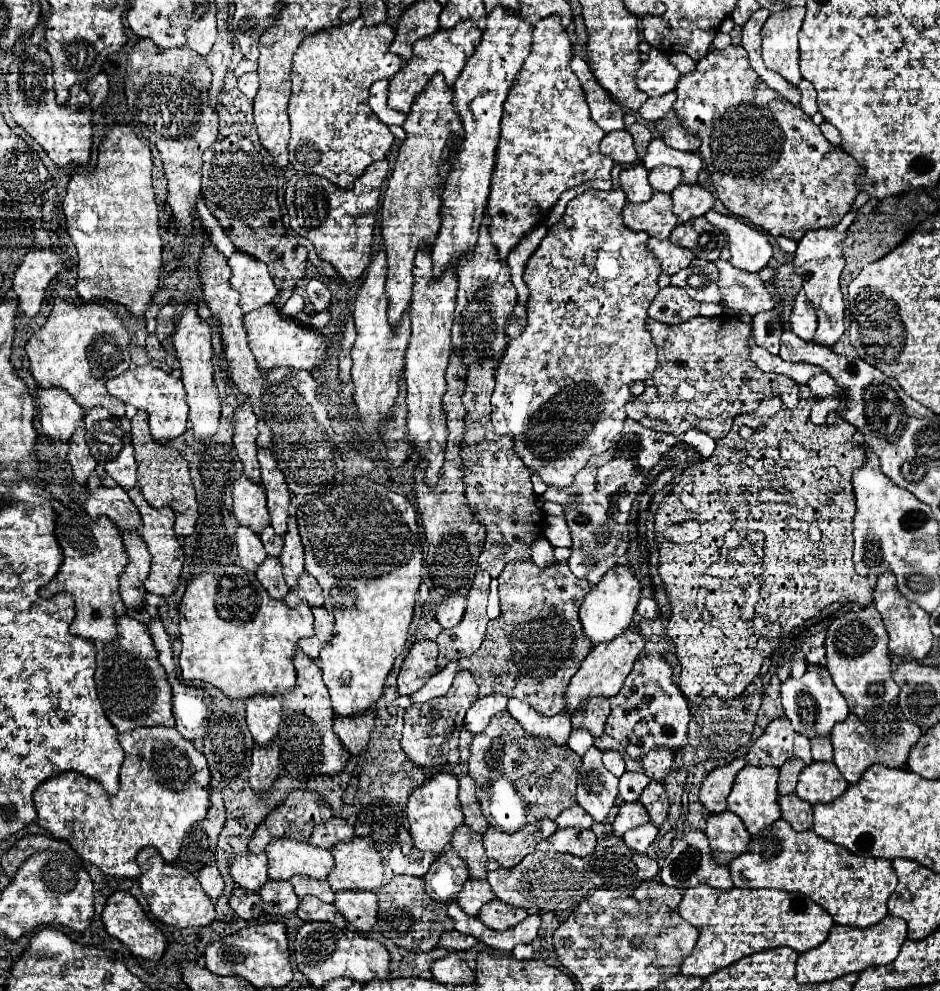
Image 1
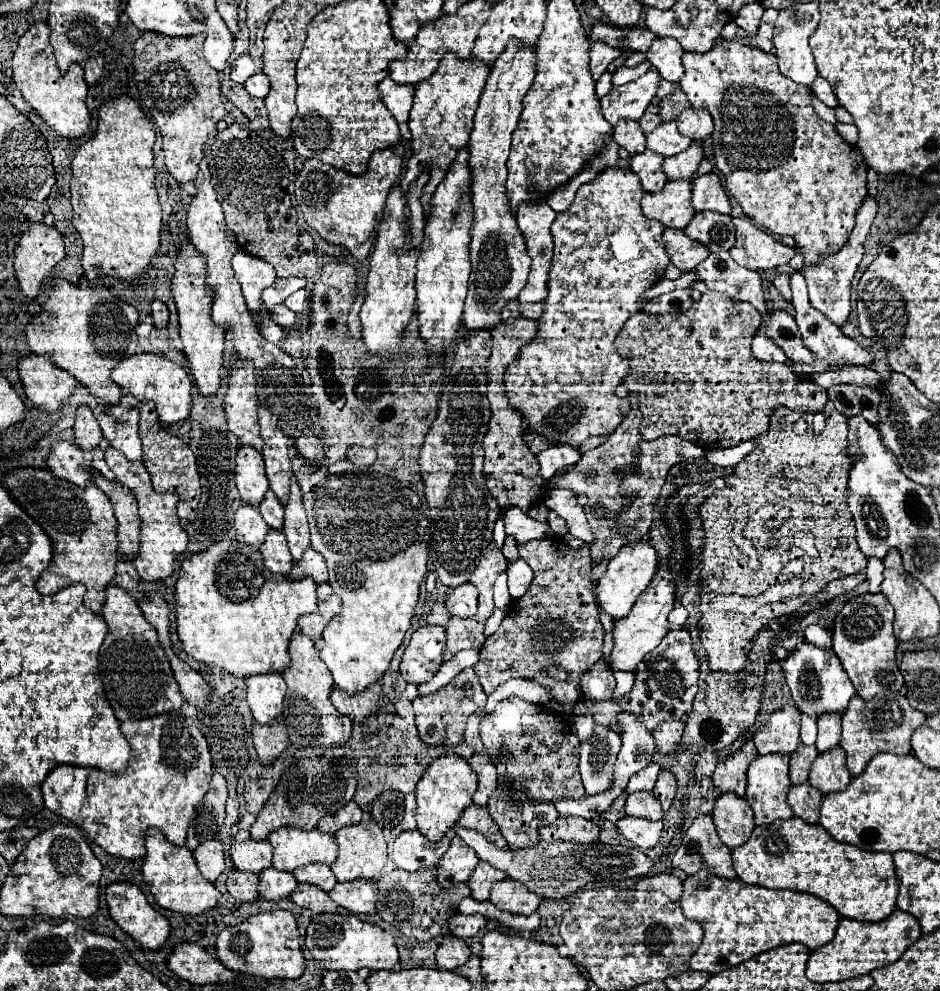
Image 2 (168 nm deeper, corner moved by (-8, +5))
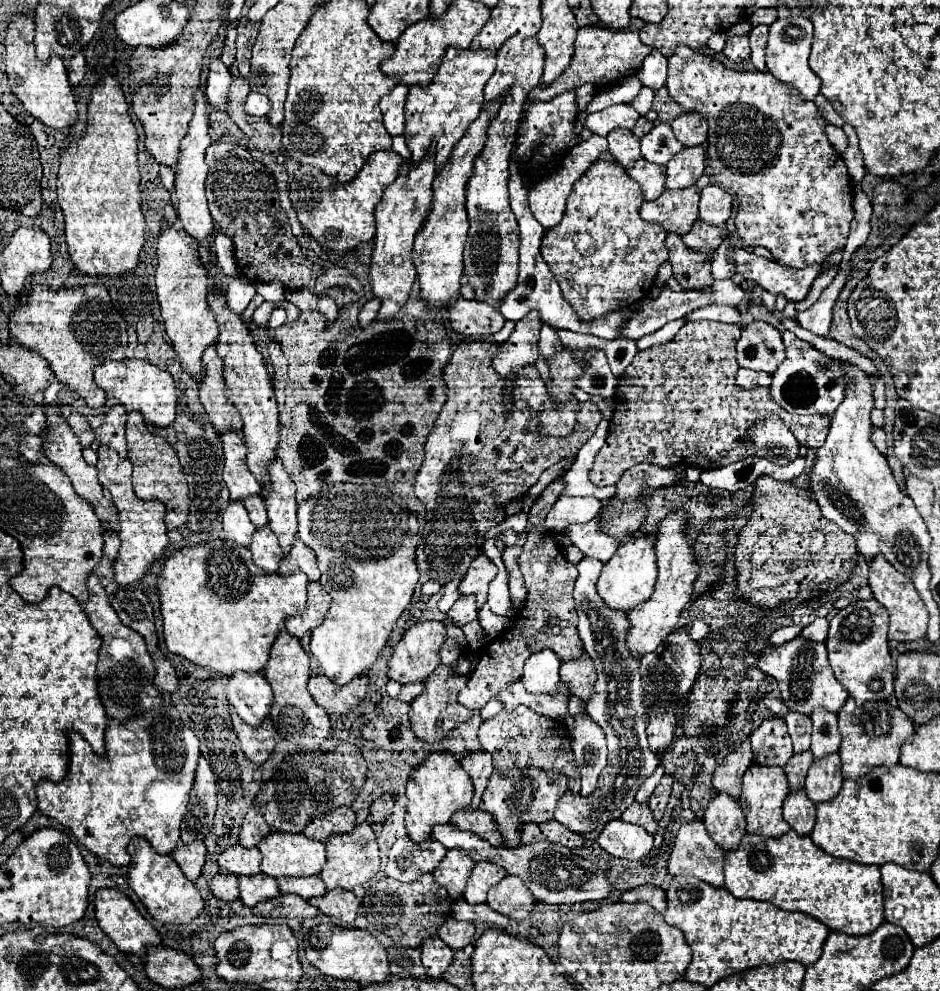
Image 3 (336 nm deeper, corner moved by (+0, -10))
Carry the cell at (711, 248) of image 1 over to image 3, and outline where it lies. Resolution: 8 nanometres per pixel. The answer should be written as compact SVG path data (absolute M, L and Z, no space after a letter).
M698 219L698 221L692 225L692 229L682 235L682 241L684 241L690 249L704 251L704 253L712 255L712 253L718 249L718 245L724 241L726 235L728 235L726 225L710 225L710 223L704 223L704 221Z

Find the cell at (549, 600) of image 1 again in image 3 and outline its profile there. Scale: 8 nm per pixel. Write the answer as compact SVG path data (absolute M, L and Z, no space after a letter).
M558 477L542 491L542 495L536 499L536 503L528 513L528 537L522 555L518 559L528 589L528 597L524 607L518 611L514 625L494 641L486 643L486 647L482 647L476 667L468 677L466 687L458 695L458 701L468 709L482 709L486 701L496 691L500 691L500 687L506 687L510 681L520 679L524 661L540 649L552 649L560 661L578 659L584 653L584 645L580 643L576 631L576 611L572 599L578 569L576 565L564 559L562 547L552 539L552 531L548 531L544 525L548 511L562 495L562 491L564 491L564 481L562 477Z

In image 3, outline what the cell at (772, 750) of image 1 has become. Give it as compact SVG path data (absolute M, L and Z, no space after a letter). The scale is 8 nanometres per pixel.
M782 717L764 719L764 723L750 735L754 763L758 765L786 765L794 755L792 739L784 727Z

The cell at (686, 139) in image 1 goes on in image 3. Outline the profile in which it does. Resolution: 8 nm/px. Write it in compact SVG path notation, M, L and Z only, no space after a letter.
M682 113L672 121L672 129L676 133L676 139L684 147L696 147L706 141L708 125L706 119L700 113Z

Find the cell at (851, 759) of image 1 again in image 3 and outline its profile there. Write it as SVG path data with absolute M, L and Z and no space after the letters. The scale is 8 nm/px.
M848 697L844 707L838 711L838 727L842 733L842 745L838 753L842 757L844 779L860 779L876 765L896 765L902 743L914 735L912 719L898 707L890 705L888 701L868 701L858 707L852 697Z

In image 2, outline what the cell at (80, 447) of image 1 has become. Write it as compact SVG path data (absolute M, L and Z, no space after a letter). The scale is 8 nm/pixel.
M80 406L76 412L76 424L74 424L74 436L78 442L78 448L82 452L92 452L102 442L102 430L88 406Z

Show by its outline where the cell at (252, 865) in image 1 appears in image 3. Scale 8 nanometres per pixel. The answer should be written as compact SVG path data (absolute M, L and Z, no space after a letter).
M232 845L218 855L220 869L232 875L256 875L260 873L260 861L262 861L262 855L258 847Z

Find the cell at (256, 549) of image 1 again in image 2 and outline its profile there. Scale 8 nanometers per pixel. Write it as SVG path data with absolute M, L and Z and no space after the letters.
M242 506L238 512L236 512L236 520L234 520L234 526L238 530L238 534L242 536L242 540L252 546L252 548L260 548L260 544L264 542L264 536L268 534L268 524L264 522L264 518L260 516L258 508L252 508L252 506Z

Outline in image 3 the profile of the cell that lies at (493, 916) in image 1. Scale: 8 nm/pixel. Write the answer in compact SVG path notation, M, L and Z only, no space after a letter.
M506 875L498 885L490 889L486 903L492 905L494 911L520 921L532 913L536 901L520 877Z

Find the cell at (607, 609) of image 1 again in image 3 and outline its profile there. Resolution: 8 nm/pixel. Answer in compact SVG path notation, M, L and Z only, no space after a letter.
M644 535L644 537L632 537L618 547L618 551L612 555L612 559L604 563L596 589L598 589L600 597L604 599L604 603L608 603L608 607L630 611L632 607L650 599L650 595L654 591L654 583L656 583L654 539Z

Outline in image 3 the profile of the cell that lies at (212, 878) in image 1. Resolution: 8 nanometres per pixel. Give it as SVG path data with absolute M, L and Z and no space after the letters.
M194 839L190 843L182 843L182 845L178 845L178 849L172 851L172 857L180 865L184 875L190 881L196 881L200 877L202 865L206 861L206 845L200 839Z

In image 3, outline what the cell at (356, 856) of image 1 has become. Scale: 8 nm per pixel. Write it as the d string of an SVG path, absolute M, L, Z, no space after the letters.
M362 821L354 827L354 831L344 833L344 835L332 835L326 841L326 865L320 871L320 877L324 879L328 889L354 889L358 885L364 885L370 881L380 867L380 857L378 857L378 845L376 845L376 835L370 827L368 821Z

